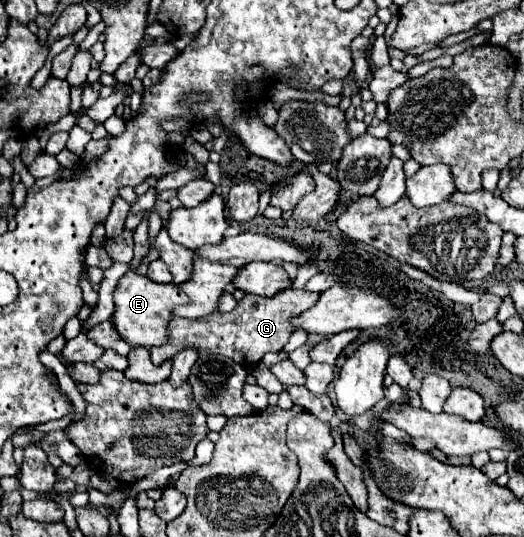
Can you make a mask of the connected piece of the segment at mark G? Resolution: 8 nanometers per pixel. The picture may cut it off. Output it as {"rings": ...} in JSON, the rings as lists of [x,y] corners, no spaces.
{"rings":[[[284,289],[284,293],[276,293],[276,297],[270,299],[258,295],[244,295],[236,303],[234,311],[212,313],[212,317],[200,317],[200,321],[174,317],[168,323],[168,341],[160,347],[152,347],[150,357],[156,365],[160,365],[162,361],[174,357],[178,351],[186,347],[202,347],[202,353],[226,355],[236,363],[244,365],[246,369],[250,369],[264,357],[264,353],[280,351],[286,345],[290,333],[294,331],[288,325],[288,319],[308,311],[318,301],[318,297],[320,297],[318,293],[310,293],[304,289],[302,291]]]}

